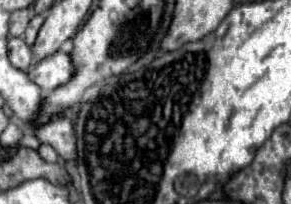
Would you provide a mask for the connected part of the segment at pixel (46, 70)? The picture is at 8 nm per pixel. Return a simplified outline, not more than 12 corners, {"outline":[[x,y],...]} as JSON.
{"outline":[[63,50],[37,62],[29,78],[45,94],[75,74]]}

